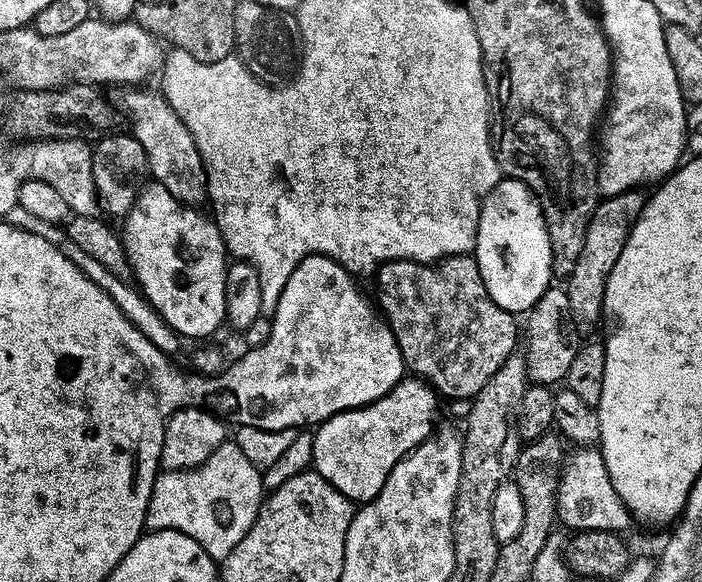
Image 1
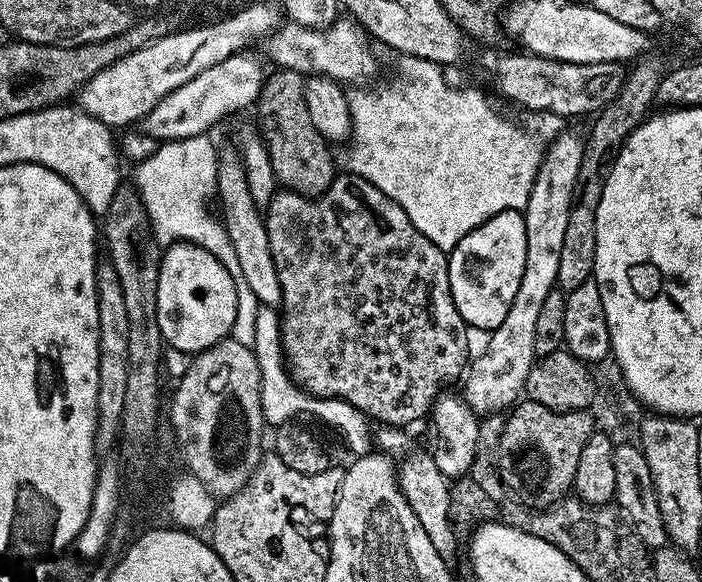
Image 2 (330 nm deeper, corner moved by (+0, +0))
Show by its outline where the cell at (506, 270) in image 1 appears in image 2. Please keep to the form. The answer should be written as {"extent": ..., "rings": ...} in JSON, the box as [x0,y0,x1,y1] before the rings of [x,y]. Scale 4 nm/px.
{"extent":[448,212,526,334],"rings":[[[503,212],[494,218],[490,218],[478,230],[474,230],[466,238],[462,238],[462,242],[448,257],[448,265],[450,266],[450,290],[454,294],[454,306],[458,306],[458,314],[462,314],[462,318],[468,323],[469,329],[485,334],[496,332],[502,326],[502,322],[506,322],[506,314],[510,314],[510,310],[514,306],[514,298],[518,298],[518,289],[522,286],[522,274],[526,274],[526,222],[524,221],[523,212]]]}

